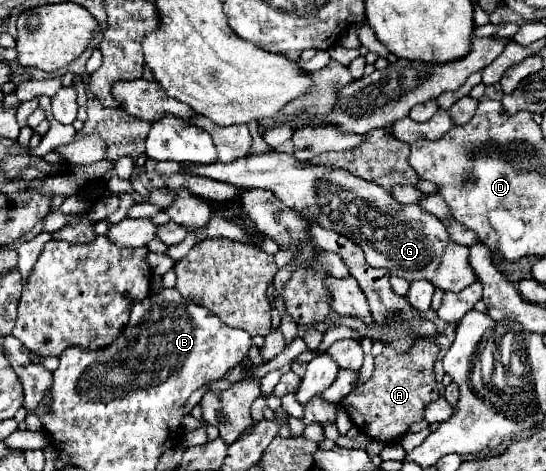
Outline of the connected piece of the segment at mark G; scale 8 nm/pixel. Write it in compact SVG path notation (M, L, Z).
M260 152L246 158L234 160L230 164L212 166L180 166L174 161L148 159L144 165L151 184L156 188L164 187L164 182L174 172L190 172L196 176L206 176L218 182L226 182L242 188L268 188L286 206L302 212L310 218L316 214L324 228L334 228L342 236L348 236L358 246L362 246L368 264L388 268L394 276L406 280L430 280L436 288L444 292L460 292L474 284L478 276L470 266L470 248L460 246L450 240L446 226L430 212L424 212L414 204L400 204L384 188L370 184L350 172L338 168L318 168L310 162L298 162L290 154L282 152Z

